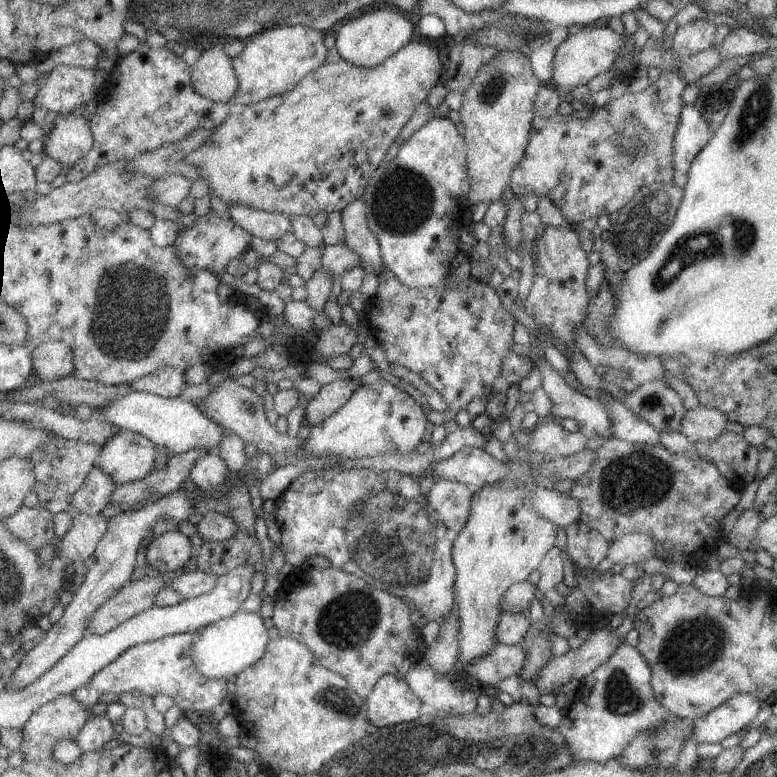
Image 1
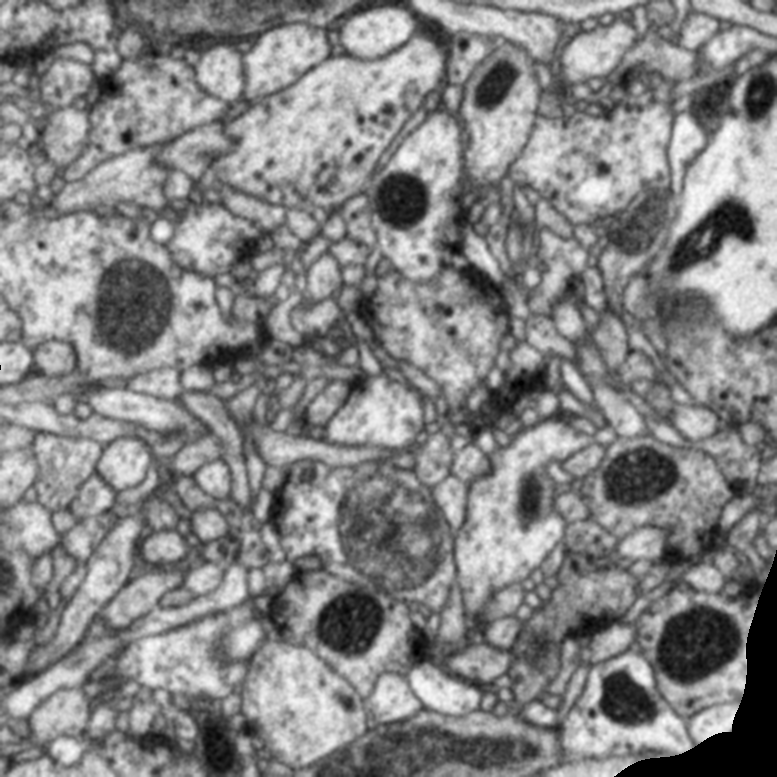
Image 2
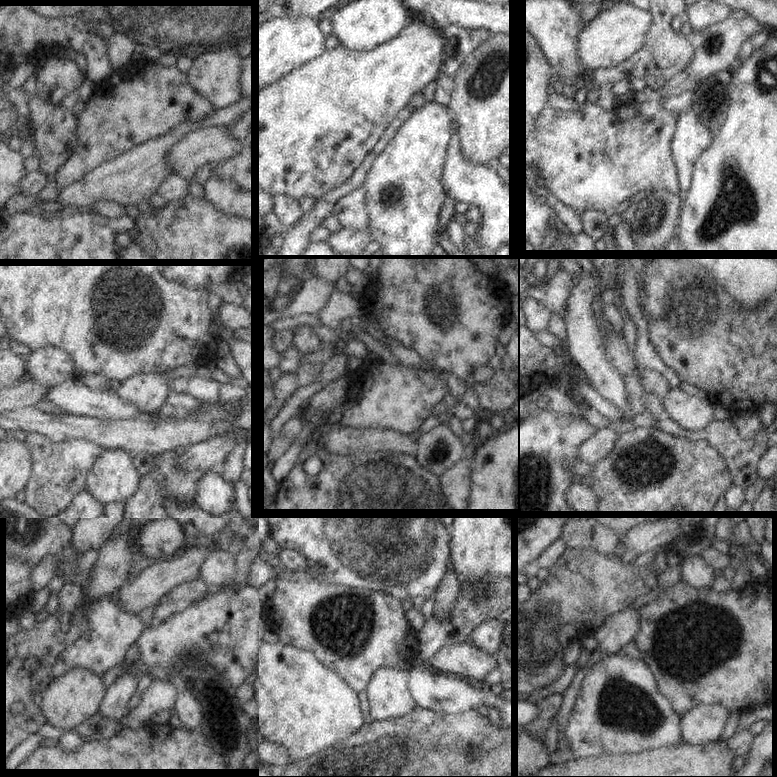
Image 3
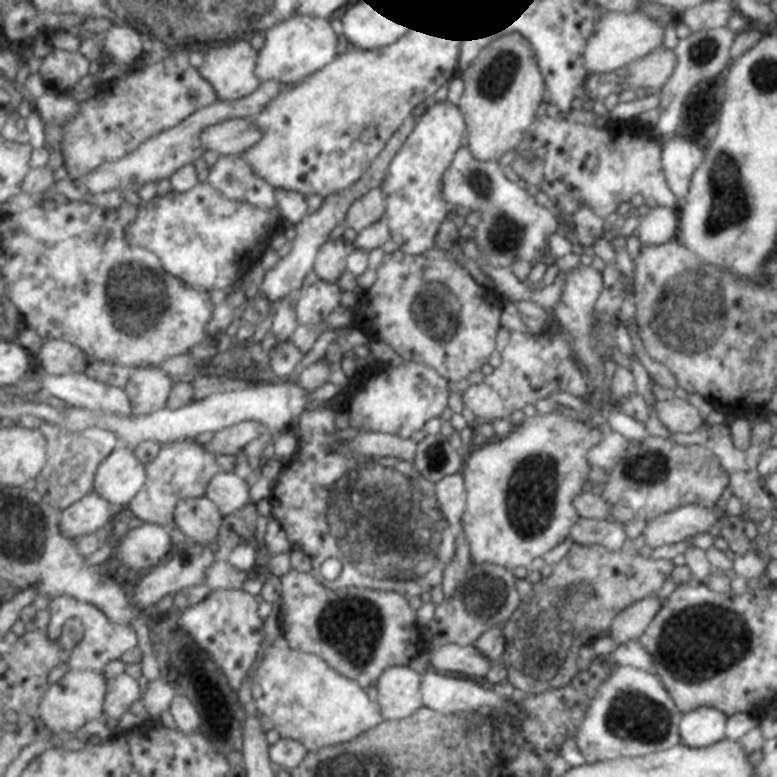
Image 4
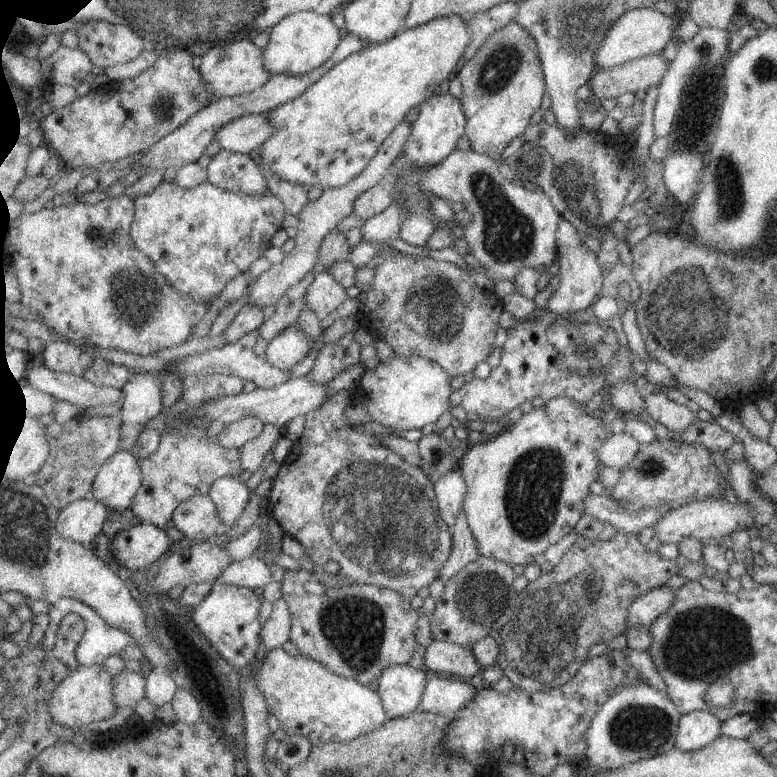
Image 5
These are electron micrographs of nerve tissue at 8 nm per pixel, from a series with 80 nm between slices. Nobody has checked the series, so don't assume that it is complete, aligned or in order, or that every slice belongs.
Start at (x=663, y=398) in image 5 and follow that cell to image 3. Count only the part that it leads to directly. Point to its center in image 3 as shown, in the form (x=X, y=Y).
(x=692, y=413)

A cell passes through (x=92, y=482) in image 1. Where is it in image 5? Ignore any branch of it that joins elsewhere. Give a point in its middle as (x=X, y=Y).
(x=84, y=520)

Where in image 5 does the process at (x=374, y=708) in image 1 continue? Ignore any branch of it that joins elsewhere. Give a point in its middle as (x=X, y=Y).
(x=402, y=688)

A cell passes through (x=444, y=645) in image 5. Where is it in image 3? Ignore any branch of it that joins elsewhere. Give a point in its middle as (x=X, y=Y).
(x=466, y=660)

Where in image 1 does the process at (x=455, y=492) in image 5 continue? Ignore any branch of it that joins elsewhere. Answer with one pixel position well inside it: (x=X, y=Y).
(x=453, y=500)

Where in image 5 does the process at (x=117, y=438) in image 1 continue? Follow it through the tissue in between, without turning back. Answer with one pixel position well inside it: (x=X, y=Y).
(x=119, y=482)

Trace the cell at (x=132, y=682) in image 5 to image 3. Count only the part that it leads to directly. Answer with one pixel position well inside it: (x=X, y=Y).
(x=116, y=703)

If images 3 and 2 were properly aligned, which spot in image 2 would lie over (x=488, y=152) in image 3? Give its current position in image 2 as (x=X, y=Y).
(x=498, y=156)

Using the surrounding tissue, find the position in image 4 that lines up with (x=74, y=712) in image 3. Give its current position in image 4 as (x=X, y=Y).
(x=69, y=721)

